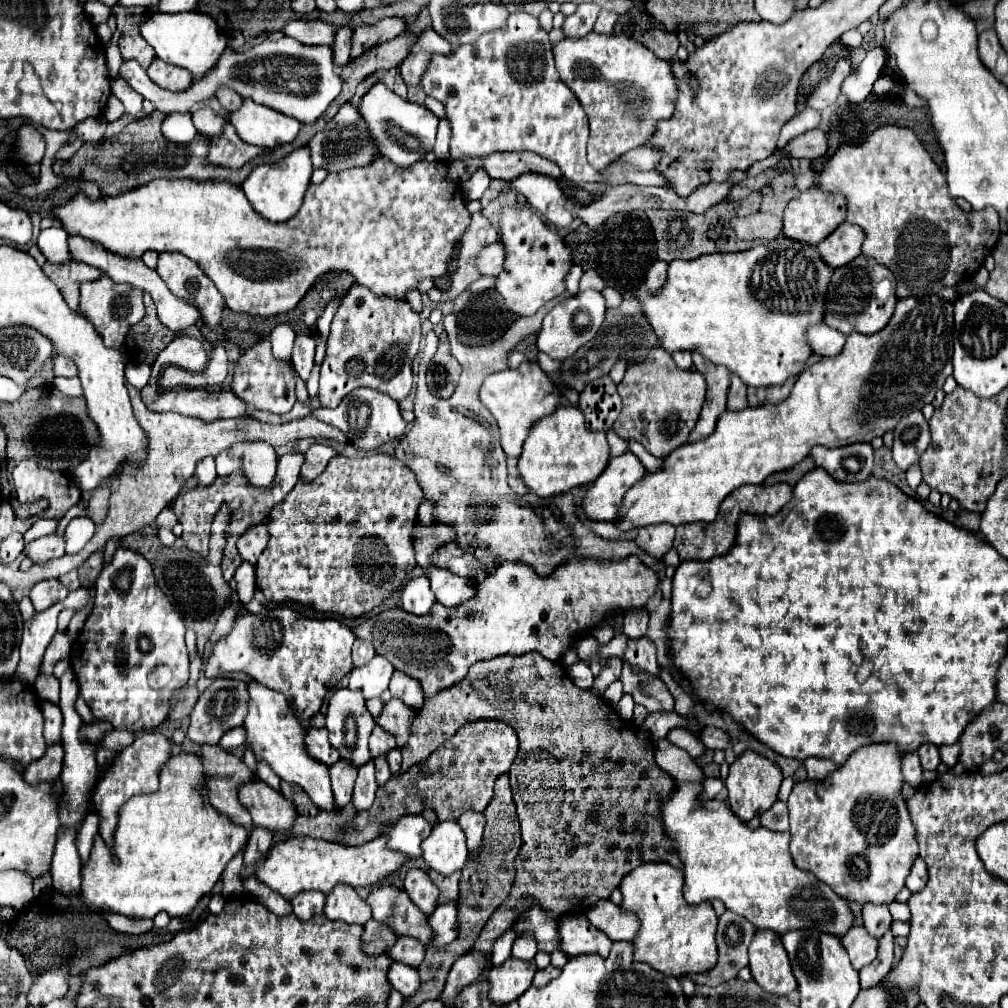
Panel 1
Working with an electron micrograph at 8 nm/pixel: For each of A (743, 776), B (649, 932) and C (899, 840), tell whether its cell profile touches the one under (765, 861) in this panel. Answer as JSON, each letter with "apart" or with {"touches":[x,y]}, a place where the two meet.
{"A":{"touches":[733,812]},"B":{"touches":[684,895]},"C":{"touches":[812,873]}}

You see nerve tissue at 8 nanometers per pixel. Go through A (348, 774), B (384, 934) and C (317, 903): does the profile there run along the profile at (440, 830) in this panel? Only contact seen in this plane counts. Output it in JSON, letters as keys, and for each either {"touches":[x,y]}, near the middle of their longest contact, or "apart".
{"A":"apart","B":"apart","C":"apart"}

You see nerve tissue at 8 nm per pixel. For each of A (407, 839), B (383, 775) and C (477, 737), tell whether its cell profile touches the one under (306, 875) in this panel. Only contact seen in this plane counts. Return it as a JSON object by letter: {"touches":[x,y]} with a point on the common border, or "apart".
{"A":{"touches":[391,848]},"B":"apart","C":{"touches":[357,844]}}

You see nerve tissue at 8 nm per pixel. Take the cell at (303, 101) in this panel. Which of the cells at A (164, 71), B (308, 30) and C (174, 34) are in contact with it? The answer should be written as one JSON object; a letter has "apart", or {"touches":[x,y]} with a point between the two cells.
{"A":{"touches":[165,88]},"B":{"touches":[306,44]},"C":{"touches":[214,65]}}

